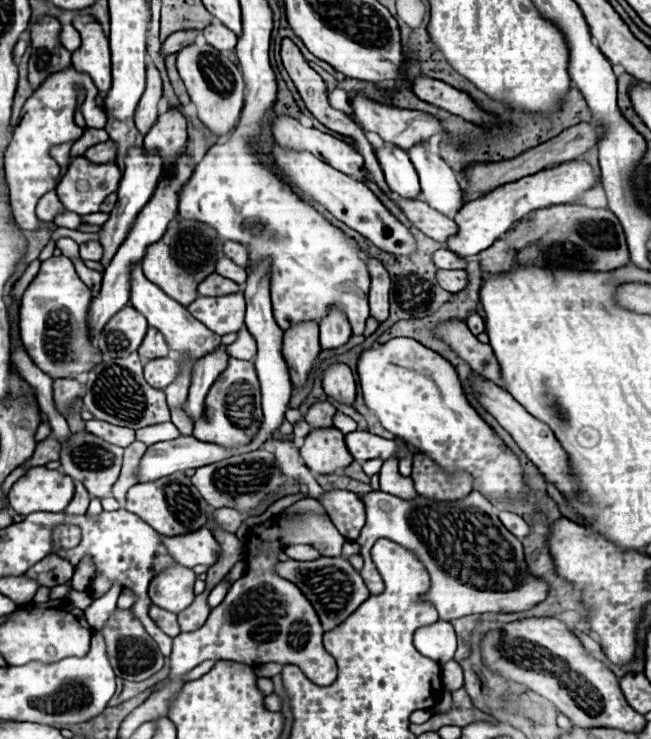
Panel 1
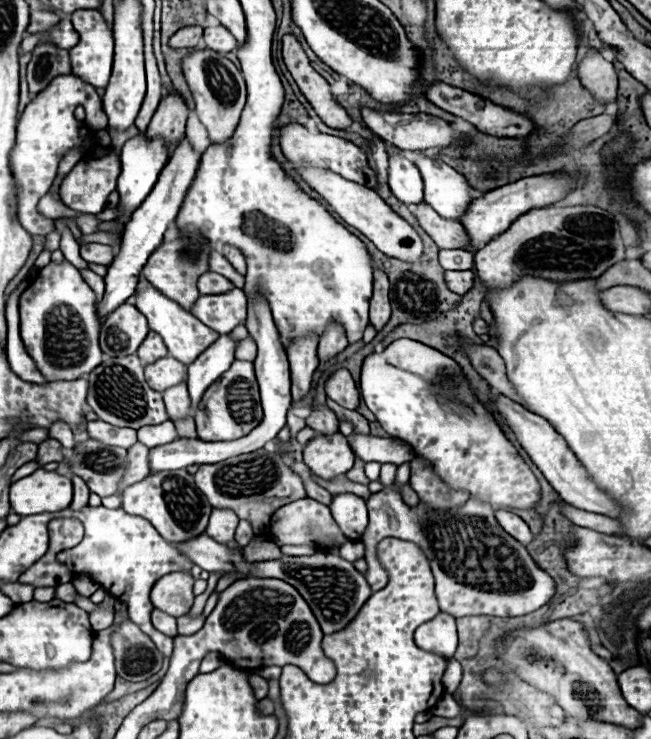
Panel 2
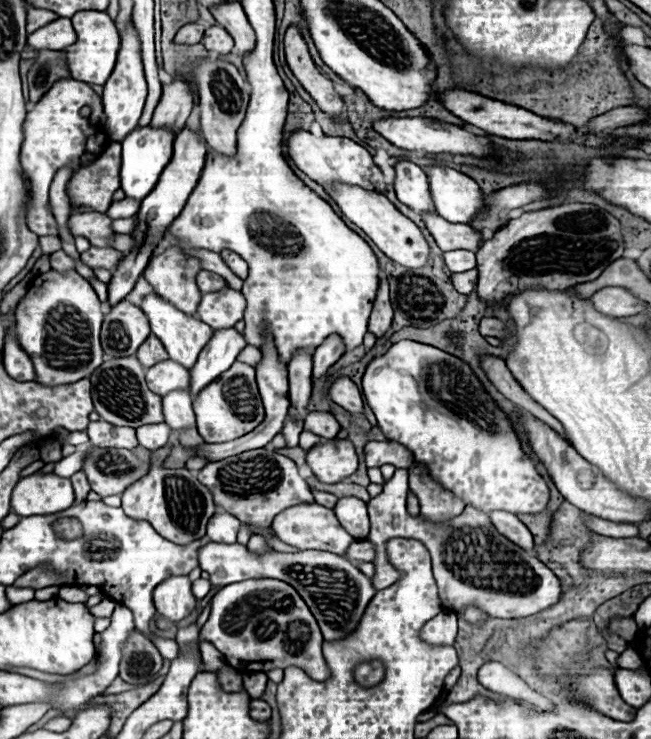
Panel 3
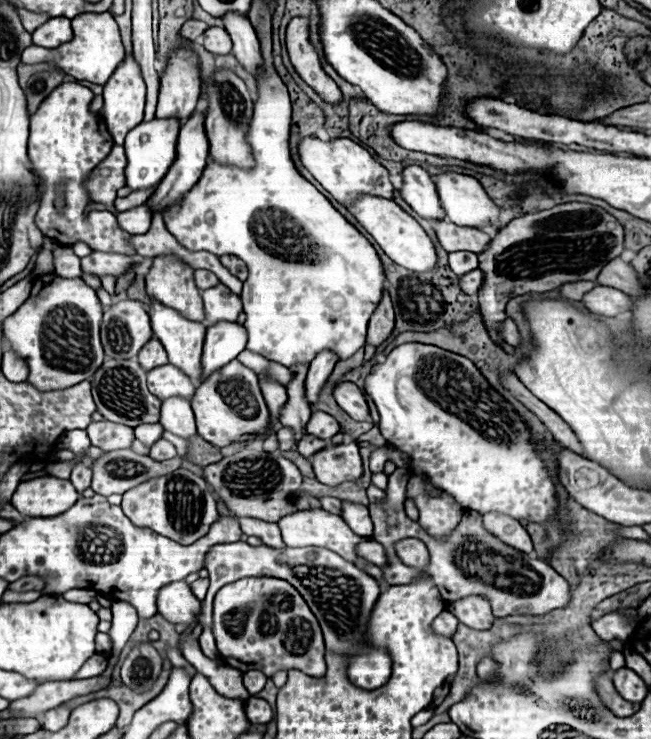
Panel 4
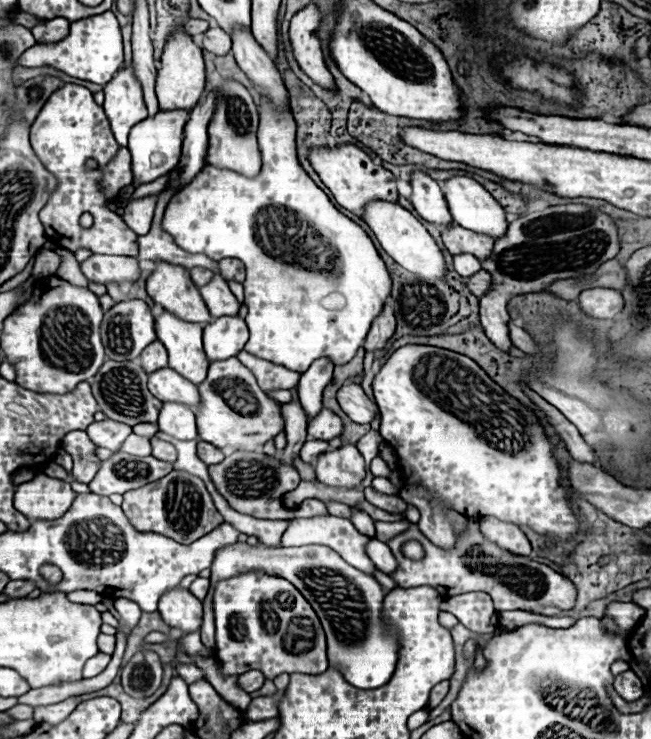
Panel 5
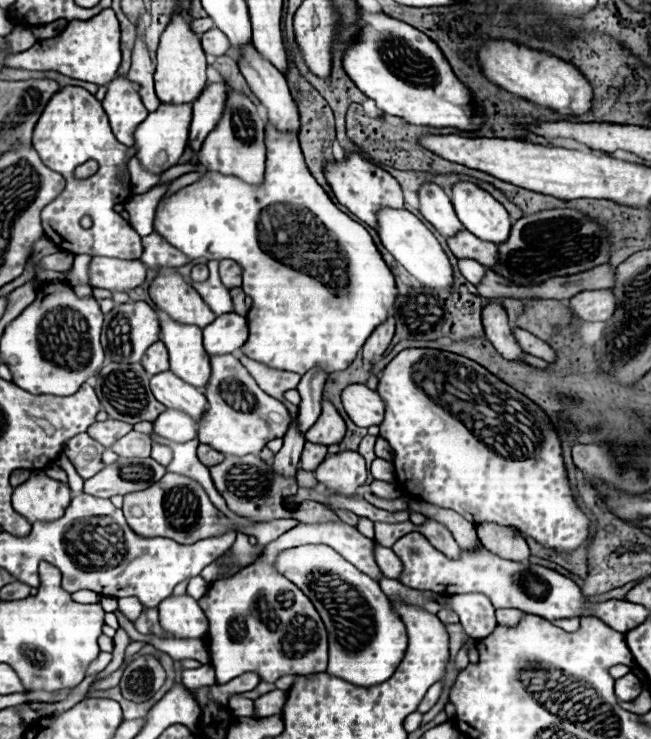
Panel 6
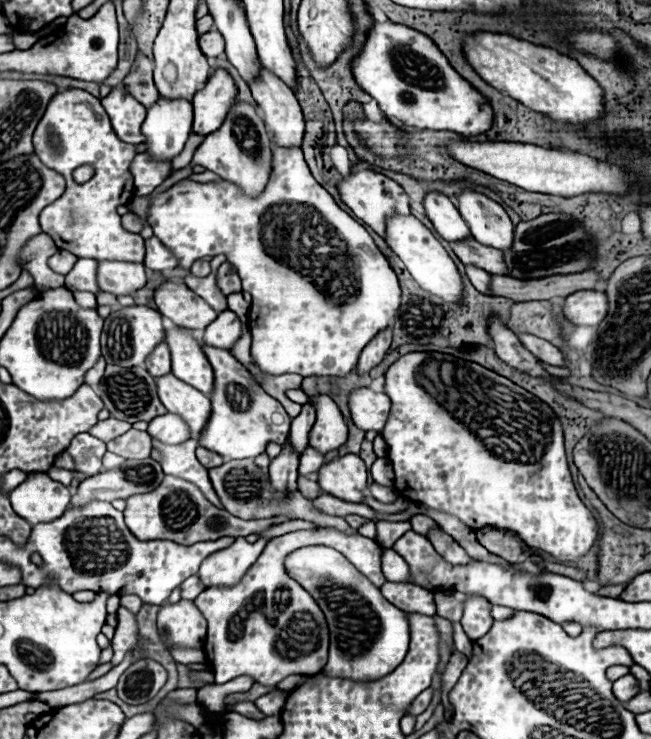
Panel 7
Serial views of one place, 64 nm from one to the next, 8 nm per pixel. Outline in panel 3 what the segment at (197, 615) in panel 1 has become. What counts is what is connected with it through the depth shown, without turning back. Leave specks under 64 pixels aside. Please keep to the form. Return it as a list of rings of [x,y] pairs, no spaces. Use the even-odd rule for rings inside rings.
[[[194,622],[194,624],[188,624],[188,626],[184,626],[184,628],[178,628],[176,642],[178,642],[178,644],[190,644],[190,642],[196,640],[198,632],[200,632],[200,628],[198,628],[196,622]]]

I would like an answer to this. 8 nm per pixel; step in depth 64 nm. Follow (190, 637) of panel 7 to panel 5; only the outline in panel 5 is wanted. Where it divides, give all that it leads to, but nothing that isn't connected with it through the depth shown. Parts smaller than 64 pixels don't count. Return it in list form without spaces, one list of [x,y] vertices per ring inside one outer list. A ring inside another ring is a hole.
[[[172,588],[162,594],[158,602],[158,612],[162,620],[174,628],[182,628],[184,634],[190,634],[202,624],[202,602],[190,594],[186,588]]]

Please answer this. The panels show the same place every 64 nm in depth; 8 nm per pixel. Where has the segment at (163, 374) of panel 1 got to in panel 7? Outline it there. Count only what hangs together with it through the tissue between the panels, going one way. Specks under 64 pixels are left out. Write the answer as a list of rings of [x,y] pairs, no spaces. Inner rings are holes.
[[[172,374],[156,378],[156,390],[160,402],[182,416],[192,430],[192,438],[198,438],[210,416],[210,398]]]

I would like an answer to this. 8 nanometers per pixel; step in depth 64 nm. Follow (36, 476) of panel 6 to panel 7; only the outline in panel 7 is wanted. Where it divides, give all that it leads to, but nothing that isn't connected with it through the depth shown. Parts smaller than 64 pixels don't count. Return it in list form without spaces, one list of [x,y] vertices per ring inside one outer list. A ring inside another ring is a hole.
[[[30,474],[10,492],[12,508],[30,524],[52,522],[70,506],[68,486],[48,478],[48,474]]]

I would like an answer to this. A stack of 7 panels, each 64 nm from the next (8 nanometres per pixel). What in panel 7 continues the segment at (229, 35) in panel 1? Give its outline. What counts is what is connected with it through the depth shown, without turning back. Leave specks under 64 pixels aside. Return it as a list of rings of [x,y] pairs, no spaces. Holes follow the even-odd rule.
[[[216,28],[206,32],[206,34],[202,34],[200,36],[200,48],[210,58],[222,56],[224,54],[224,38],[222,38],[222,34]]]

